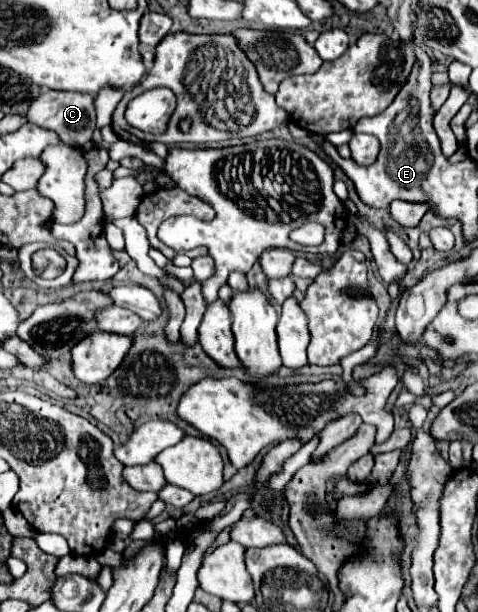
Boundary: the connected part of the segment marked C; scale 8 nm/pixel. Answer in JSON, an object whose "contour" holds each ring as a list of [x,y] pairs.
{"contour":[[[43,90],[35,100],[31,100],[27,110],[27,120],[41,128],[53,130],[59,138],[71,146],[83,146],[91,140],[95,132],[95,106],[89,94],[63,92],[63,90]]]}

